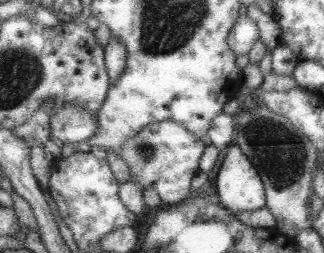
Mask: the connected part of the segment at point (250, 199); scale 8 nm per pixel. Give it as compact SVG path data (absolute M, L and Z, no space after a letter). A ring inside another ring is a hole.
M233 143L229 147L229 151L223 164L217 174L217 197L221 199L221 206L225 207L231 214L237 214L239 211L259 210L266 206L265 187L259 172L254 168L252 162L243 154L241 147L237 143Z

